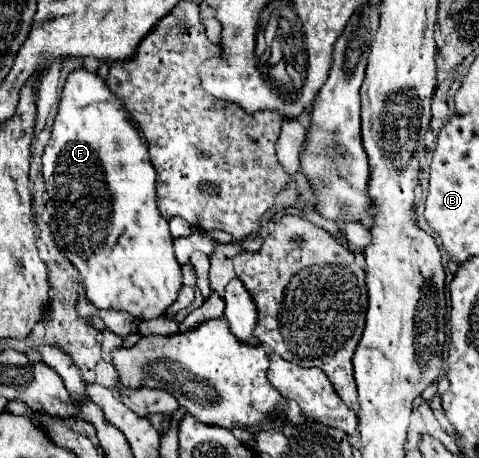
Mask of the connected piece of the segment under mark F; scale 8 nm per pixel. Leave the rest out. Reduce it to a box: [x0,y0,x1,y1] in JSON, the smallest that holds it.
[43,68,181,320]

